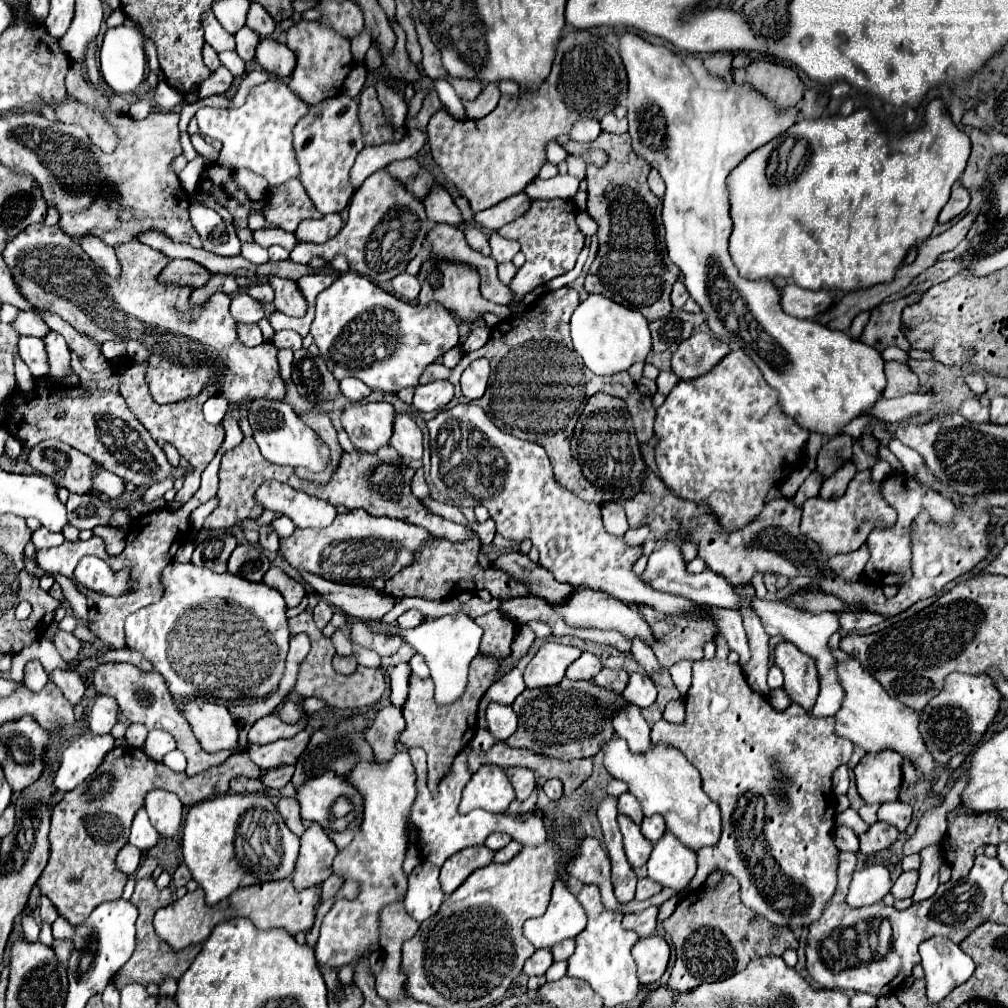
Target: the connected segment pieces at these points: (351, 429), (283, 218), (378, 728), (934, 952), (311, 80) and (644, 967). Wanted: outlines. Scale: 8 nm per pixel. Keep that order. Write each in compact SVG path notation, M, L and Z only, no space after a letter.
M364 402L352 404L344 410L342 426L356 450L376 454L380 448L388 446L394 418L396 408L390 402Z
M298 178L288 180L268 192L264 218L268 224L278 226L286 232L294 232L298 222L304 218L320 218L322 214L314 208L312 200L304 192L304 186Z
M386 706L376 714L370 730L366 732L366 742L372 746L374 758L378 762L386 762L398 754L396 744L404 728L406 722L400 708Z
M942 936L924 940L920 944L920 956L926 978L926 996L932 1004L938 1004L974 974L972 958L966 956L958 944Z
M300 20L290 26L286 32L286 46L296 54L296 76L292 72L288 88L300 96L308 106L318 104L330 96L340 92L340 84L344 82L350 70L350 42L338 36L334 30L320 26L320 22Z
M648 936L634 944L632 956L638 966L638 980L640 984L652 984L662 978L668 968L670 946L662 936Z

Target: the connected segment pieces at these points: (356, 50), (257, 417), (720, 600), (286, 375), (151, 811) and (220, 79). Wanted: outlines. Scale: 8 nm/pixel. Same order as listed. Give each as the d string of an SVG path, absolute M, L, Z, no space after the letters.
M364 28L364 32L362 32L360 36L357 36L351 41L351 52L352 58L354 58L354 64L362 64L364 54L366 54L366 50L370 48L371 42L371 32L368 32L366 28Z
M254 400L248 408L248 422L254 430L254 440L262 452L262 456L280 466L302 466L310 472L322 472L330 462L330 450L326 442L294 412L294 408L286 402L278 400Z
M666 542L666 544L656 546L656 550L650 554L646 570L640 574L640 578L644 582L648 582L648 586L652 586L654 590L680 594L682 598L688 598L696 604L708 604L708 606L716 606L716 608L734 608L734 610L740 610L744 604L742 596L736 594L734 586L726 578L720 578L720 574L712 574L712 570L708 570L708 568L700 574L690 574L682 560L680 544L676 544L676 542Z
M280 350L278 352L278 362L280 362L282 380L290 382L290 374L292 374L292 350Z
M152 790L146 796L144 810L150 816L152 826L158 830L160 836L176 836L180 826L182 826L182 814L184 806L180 798L172 792L164 790Z
M220 66L216 72L212 72L210 78L206 78L198 90L198 98L208 98L214 94L224 94L230 84L232 84L234 76L230 74L230 70L226 66Z

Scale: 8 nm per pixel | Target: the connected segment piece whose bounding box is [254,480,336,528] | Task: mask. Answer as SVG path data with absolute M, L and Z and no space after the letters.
M276 480L264 482L254 498L260 506L288 516L298 528L324 528L336 518L336 508L332 504Z

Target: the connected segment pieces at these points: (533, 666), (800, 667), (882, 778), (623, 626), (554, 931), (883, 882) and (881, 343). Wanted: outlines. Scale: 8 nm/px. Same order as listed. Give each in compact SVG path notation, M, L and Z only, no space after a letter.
M544 642L524 670L524 682L528 688L560 684L566 668L580 658L580 650L574 646L562 646L558 642Z
M780 642L774 650L774 664L784 672L784 690L792 702L810 710L818 698L818 672L814 660L792 642Z
M884 750L880 754L866 754L854 768L858 794L866 804L896 802L902 788L902 756Z
M574 588L572 594L558 604L550 604L552 610L556 614L560 614L564 618L564 622L572 628L598 628L598 630L618 630L624 638L634 640L640 638L642 642L646 642L648 646L654 646L658 640L652 634L650 626L644 622L644 618L640 616L638 610L634 610L630 604L620 602L616 598L612 598L606 592L596 592L590 588Z
M556 880L554 890L552 890L552 900L550 900L550 904L548 904L546 914L544 914L544 916L538 916L538 918L530 918L528 922L524 922L524 936L526 936L536 948L552 948L554 944L566 940L566 938L578 936L584 928L586 928L584 908L582 908L580 902L576 900L576 896L568 892L566 884L564 884L562 880Z
M874 864L874 866L858 870L852 876L846 902L852 908L872 906L872 904L880 902L890 892L890 888L892 888L892 880L890 880L888 868Z
M912 292L906 298L876 306L870 314L870 320L868 320L860 340L864 344L876 348L878 352L884 352L884 348L888 348L888 346L898 346L908 352L912 346L908 344L908 340L904 338L904 334L900 330L900 316L908 304L920 302L922 296L924 296L924 292Z

